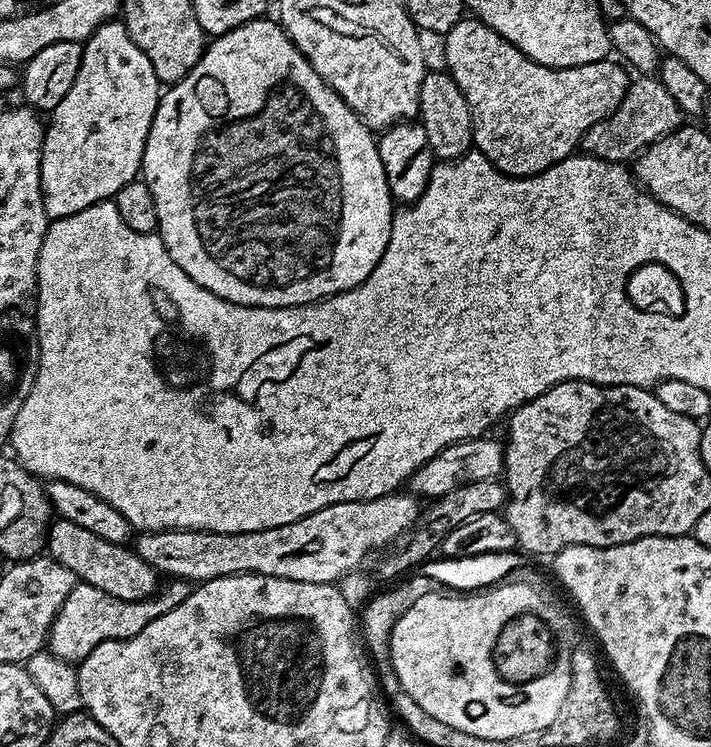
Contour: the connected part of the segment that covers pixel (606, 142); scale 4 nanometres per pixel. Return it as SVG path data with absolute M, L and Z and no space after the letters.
M638 76L629 83L627 94L623 96L615 114L607 116L600 123L599 127L604 132L595 133L589 139L590 147L585 148L584 152L585 155L599 160L624 164L638 156L654 141L660 140L666 134L672 133L674 129L681 127L683 122L683 112L664 84L654 76Z

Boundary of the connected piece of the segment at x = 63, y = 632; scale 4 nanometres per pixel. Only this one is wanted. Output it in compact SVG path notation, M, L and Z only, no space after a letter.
M173 579L172 584L164 592L164 604L157 598L146 600L123 600L108 594L96 586L86 583L77 583L76 588L66 598L60 613L52 623L52 631L48 633L47 647L53 656L65 660L70 665L79 665L87 659L95 648L107 640L125 640L150 626L154 618L163 612L174 610L189 596L190 588L185 581Z

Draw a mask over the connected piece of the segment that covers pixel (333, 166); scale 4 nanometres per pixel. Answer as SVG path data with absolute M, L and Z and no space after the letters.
M268 19L252 20L233 32L215 37L188 74L161 95L146 138L142 179L150 186L150 194L154 194L154 206L158 206L160 239L170 258L174 258L174 262L178 262L178 266L198 282L198 286L218 294L218 298L245 304L248 308L297 308L299 304L314 304L339 292L349 292L367 280L388 245L394 201L373 129L364 125L354 110L350 110L343 98L323 80L318 70L314 70L279 23Z

